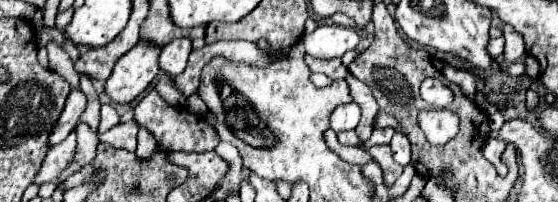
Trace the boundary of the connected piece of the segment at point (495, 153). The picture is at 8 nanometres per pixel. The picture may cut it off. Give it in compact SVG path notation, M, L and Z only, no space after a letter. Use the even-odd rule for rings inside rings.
M488 139L488 143L482 149L484 157L498 169L498 175L502 175L502 177L508 173L508 165L502 161L504 149L506 149L506 143L502 143L498 139Z

